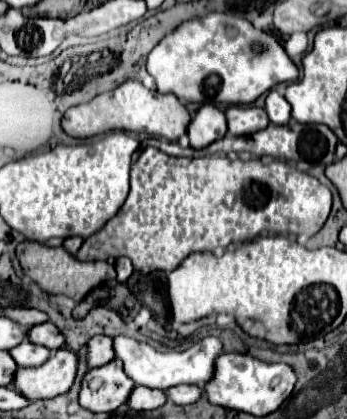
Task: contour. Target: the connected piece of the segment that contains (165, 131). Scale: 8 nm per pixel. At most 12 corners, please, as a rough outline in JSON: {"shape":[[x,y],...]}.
{"shape":[[137,80],[65,112],[69,136],[147,132],[177,142],[191,116]]}

